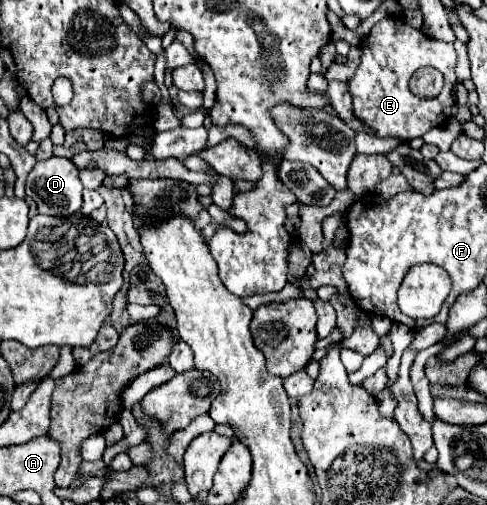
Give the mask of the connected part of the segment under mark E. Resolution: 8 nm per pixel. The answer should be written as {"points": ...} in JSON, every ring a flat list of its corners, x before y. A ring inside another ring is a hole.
{"points":[[381,19,371,27,371,33,361,41,361,65,355,77,349,81,349,93,353,97,353,113,357,119,375,129,377,137,401,137,411,141,425,135,429,129,445,123,455,115,453,87,457,53,453,43,427,37,421,29,413,29,399,19],[419,67,435,67,445,75,445,87,435,99,421,99,409,91,409,79]]}

